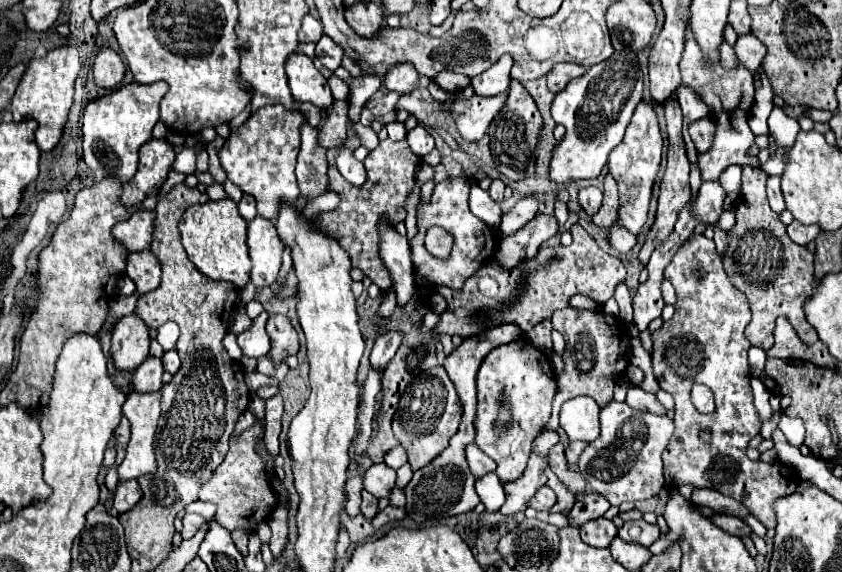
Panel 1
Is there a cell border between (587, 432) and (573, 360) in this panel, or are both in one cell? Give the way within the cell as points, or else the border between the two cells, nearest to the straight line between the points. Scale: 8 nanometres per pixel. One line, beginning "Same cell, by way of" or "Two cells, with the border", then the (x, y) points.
Two cells, with the border (558, 426), (559, 413), (562, 404), (566, 400), (571, 400), (578, 396), (589, 396), (598, 403), (601, 409)

